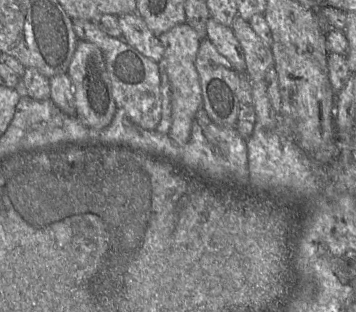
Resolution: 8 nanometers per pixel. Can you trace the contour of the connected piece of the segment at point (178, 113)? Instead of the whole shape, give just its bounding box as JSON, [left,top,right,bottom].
[158,23,203,145]

